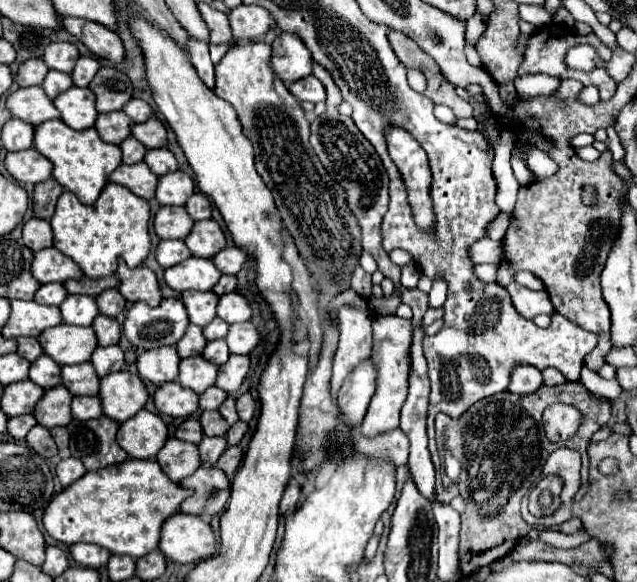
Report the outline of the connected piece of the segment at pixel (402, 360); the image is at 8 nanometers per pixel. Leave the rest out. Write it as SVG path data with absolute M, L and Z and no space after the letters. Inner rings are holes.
M374 314L372 328L374 328L372 360L378 366L378 378L376 378L376 392L372 396L368 414L360 426L360 432L366 438L374 438L378 434L386 434L386 432L398 428L400 408L408 394L408 370L410 370L408 354L410 354L410 344L412 344L412 320Z

